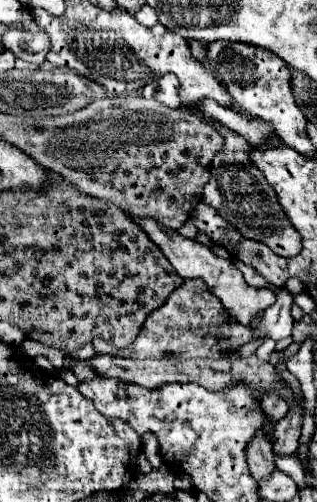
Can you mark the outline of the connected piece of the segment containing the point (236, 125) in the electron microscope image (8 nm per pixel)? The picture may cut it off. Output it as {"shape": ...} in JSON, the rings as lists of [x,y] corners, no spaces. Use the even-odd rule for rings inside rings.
{"shape":[[[204,101],[204,105],[198,107],[204,115],[220,121],[222,125],[226,125],[228,129],[240,133],[244,139],[248,139],[248,143],[260,147],[260,149],[276,149],[282,145],[282,141],[272,133],[272,127],[264,121],[252,119],[250,115],[242,113],[242,111],[234,111],[234,109],[226,109],[222,105],[216,105],[216,101]],[[262,145],[270,145],[270,147],[262,147]]]}

